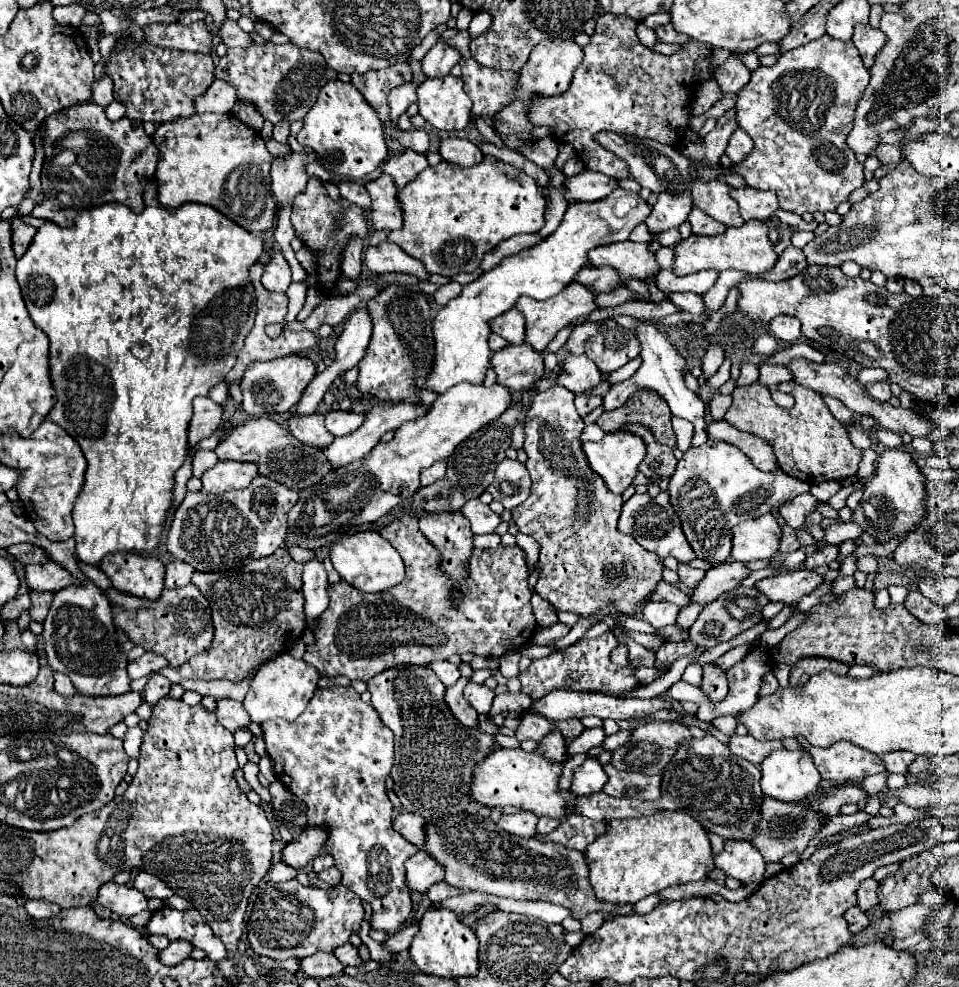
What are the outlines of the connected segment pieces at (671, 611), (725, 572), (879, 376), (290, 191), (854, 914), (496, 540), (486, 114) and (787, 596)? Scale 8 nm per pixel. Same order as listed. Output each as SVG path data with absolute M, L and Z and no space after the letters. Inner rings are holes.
M646 602L644 604L644 620L650 622L654 628L664 628L668 624L676 622L678 616L678 608L674 608L674 604L666 604L666 602Z
M738 560L720 564L718 568L710 568L706 578L698 584L698 588L692 592L692 602L696 604L706 604L716 600L720 594L730 592L742 584L742 580L748 578L752 570Z
M862 368L858 372L858 382L860 384L868 384L868 382L878 382L878 380L886 380L886 374L882 370L874 370L874 368Z
M290 152L288 156L278 156L272 160L270 176L278 204L292 202L294 196L306 188L308 182L306 164L314 160L316 160L314 154L298 154L298 152Z
M852 906L852 908L846 912L846 920L848 920L848 924L850 924L850 932L852 932L852 934L858 934L860 930L864 930L864 928L870 924L868 916L866 916L858 906Z
M482 534L474 538L476 548L498 548L500 546L500 536L498 534Z
M462 58L460 60L462 66L462 82L464 82L464 90L470 96L470 100L474 102L472 106L472 120L476 116L484 118L490 126L492 126L492 116L510 100L514 100L514 84L516 84L516 72L502 72L502 70L490 70L480 66L474 58Z
M798 570L790 574L780 574L756 582L756 588L770 598L770 602L796 604L802 596L814 592L824 584L824 578L814 570Z

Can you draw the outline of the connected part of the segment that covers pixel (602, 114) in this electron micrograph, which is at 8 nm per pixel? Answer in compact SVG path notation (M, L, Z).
M602 14L590 44L584 46L584 60L576 68L568 92L554 98L532 100L528 114L532 124L552 126L556 140L564 138L586 168L612 178L626 178L628 164L596 144L594 134L608 130L624 136L652 138L680 148L692 114L694 66L696 60L712 52L710 44L690 40L682 50L664 56L642 46L634 28L636 22L630 22L628 16Z

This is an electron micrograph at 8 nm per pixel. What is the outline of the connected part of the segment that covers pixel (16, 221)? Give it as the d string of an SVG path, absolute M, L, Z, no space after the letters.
M12 216L10 218L10 226L12 226L12 248L14 248L14 256L20 258L26 248L30 246L34 234L36 234L36 228L24 224L18 216Z

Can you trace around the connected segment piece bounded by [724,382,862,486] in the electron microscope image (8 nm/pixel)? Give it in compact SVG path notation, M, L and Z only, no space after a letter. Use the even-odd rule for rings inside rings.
M754 382L750 386L738 386L732 392L734 402L726 410L724 420L742 432L764 438L774 448L782 472L810 486L826 480L842 480L848 476L856 476L862 450L850 442L844 424L832 416L822 396L810 388L802 388L796 382L784 382L778 386L778 390L794 396L794 408L786 410L776 406L770 390L764 384Z

